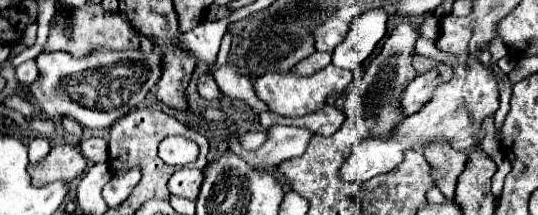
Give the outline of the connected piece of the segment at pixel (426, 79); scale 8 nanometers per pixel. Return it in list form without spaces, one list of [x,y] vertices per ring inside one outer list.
[[[439,66],[439,68],[431,70],[429,74],[417,76],[415,80],[411,80],[401,98],[401,112],[405,116],[409,116],[415,110],[419,110],[419,106],[423,106],[423,102],[427,102],[427,98],[431,98],[435,86],[445,80],[451,80],[451,74],[453,74],[453,70],[449,66]]]

